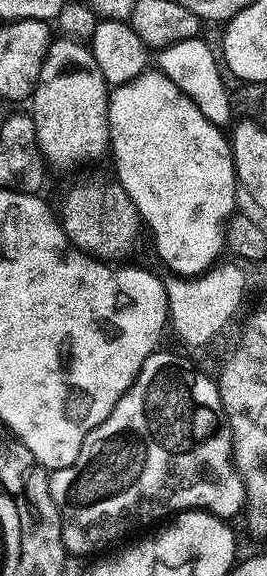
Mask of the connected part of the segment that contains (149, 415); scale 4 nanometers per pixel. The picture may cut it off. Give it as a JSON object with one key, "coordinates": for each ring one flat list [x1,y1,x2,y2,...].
{"coordinates":[[159,349,152,352,144,361,144,365,132,381,132,385,124,393,124,397,120,397,116,401,112,413,108,413,105,421,96,425,96,429,92,429,92,433,88,433,84,445,80,445,80,454,76,456,76,461,72,461,72,465,50,475,50,496,56,501,62,518,62,540,67,552,71,556,94,554,97,556,102,553,97,553,97,551,104,550,109,543,116,542,121,535,126,535,129,531,144,526,145,523,154,523,157,519,162,518,165,520,167,517,173,517,184,511,209,511,210,514,227,521,233,520,233,515,243,514,246,506,246,487,243,485,237,469,234,468,234,443,230,440,230,425,226,422,226,417,222,414,221,409,222,402,218,385,211,376,209,379,204,372,182,363,181,357,173,355,170,351]]}

